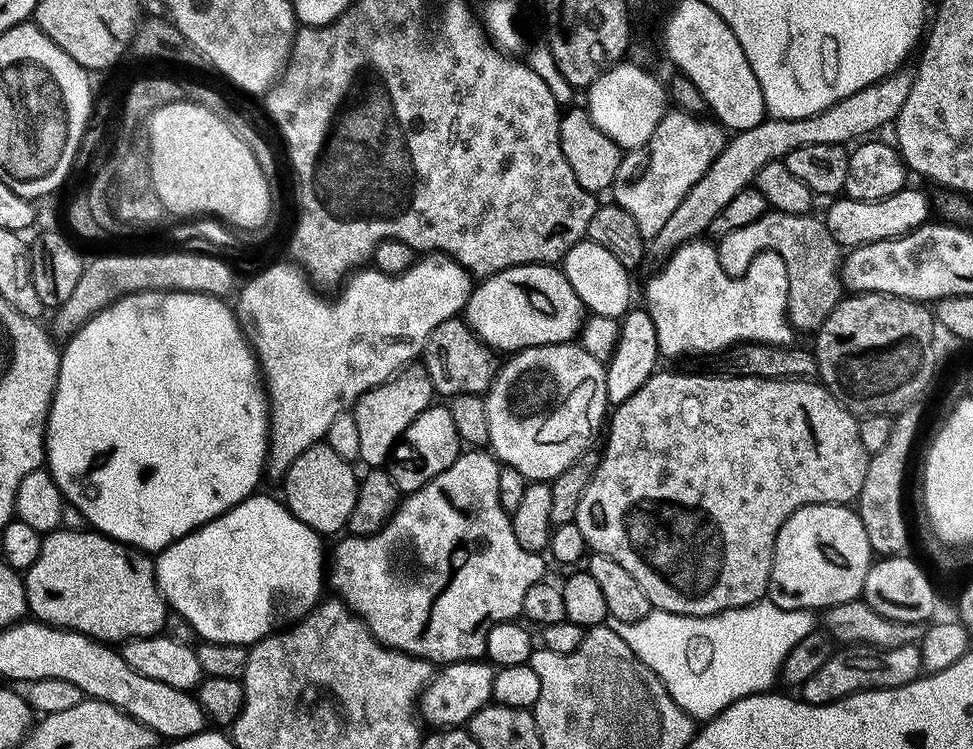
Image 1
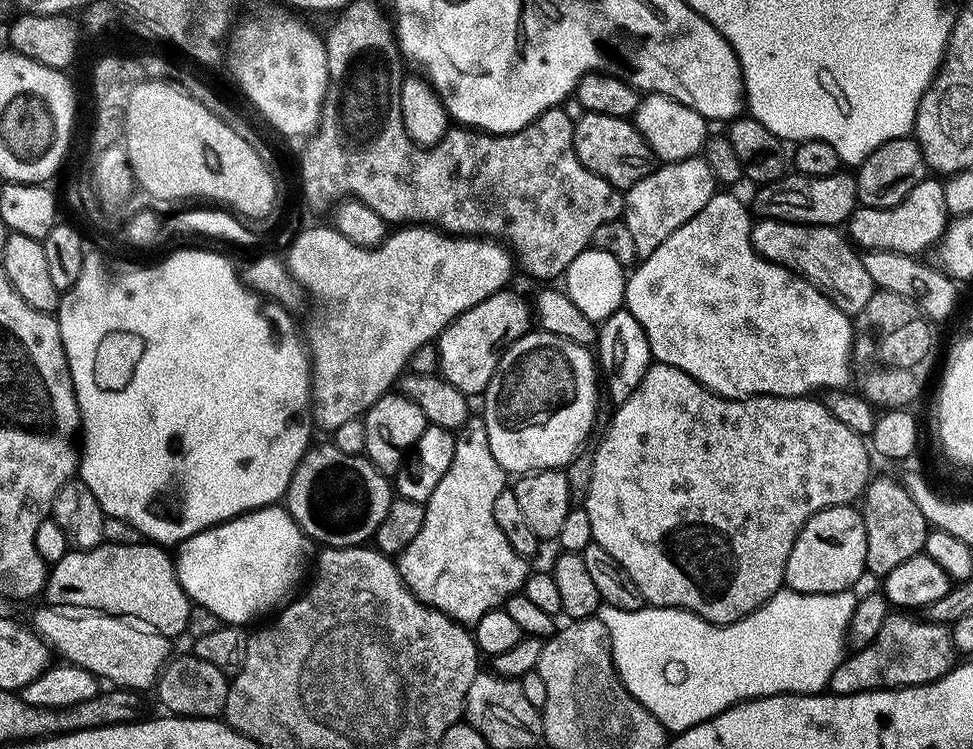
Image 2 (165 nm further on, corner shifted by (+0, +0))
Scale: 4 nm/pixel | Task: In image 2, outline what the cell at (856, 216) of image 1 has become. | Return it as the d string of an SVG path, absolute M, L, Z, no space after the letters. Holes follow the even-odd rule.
M926 178L898 202L889 208L866 208L857 206L852 217L846 221L846 235L857 249L873 252L890 250L907 256L919 257L928 247L939 245L950 223L943 183L936 178Z

